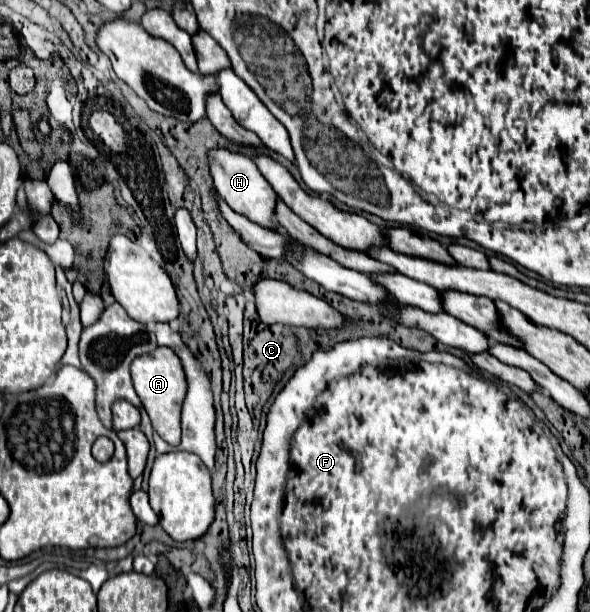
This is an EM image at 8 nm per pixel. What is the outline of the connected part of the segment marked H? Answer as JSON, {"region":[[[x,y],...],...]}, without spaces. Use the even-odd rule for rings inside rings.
{"region":[[[224,148],[212,150],[210,152],[210,172],[212,172],[212,178],[214,178],[214,188],[218,190],[222,200],[234,212],[246,216],[248,220],[252,220],[254,224],[258,224],[262,228],[268,228],[268,230],[278,228],[278,222],[274,218],[274,208],[276,208],[276,202],[278,202],[278,194],[272,190],[268,180],[260,174],[258,166],[250,158],[246,158],[244,154],[228,152]]]}

